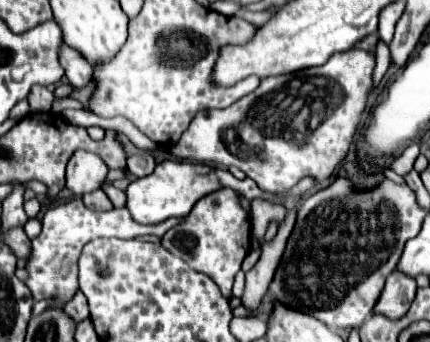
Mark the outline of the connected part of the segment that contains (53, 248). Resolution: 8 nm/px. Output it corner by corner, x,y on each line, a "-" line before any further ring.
72,196
62,204
50,206
42,218
42,232
32,240
32,252
26,262
28,278
24,284
30,288
34,300
54,300
54,308
64,308
70,298
78,292
78,256
82,252
82,246
94,238
136,238
142,234
156,234
164,236
172,226
176,226
180,218
168,218
166,222
160,222
156,226
142,226
130,218
130,212
126,208
112,208
108,212
96,212
84,206
80,196

